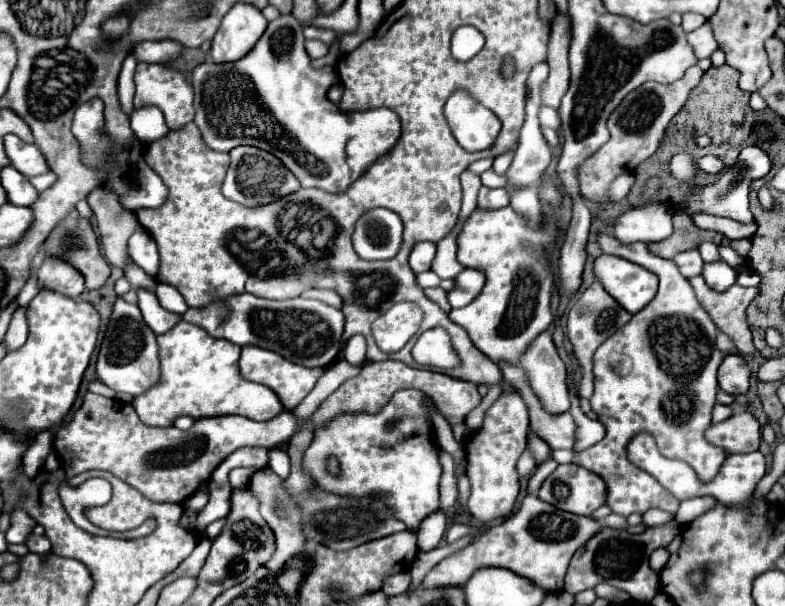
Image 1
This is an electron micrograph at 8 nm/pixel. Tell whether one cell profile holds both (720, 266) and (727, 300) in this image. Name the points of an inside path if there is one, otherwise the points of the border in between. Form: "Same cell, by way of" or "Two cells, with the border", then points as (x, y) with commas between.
Two cells, with the border (701, 274), (704, 281), (716, 291), (728, 290), (737, 282)

